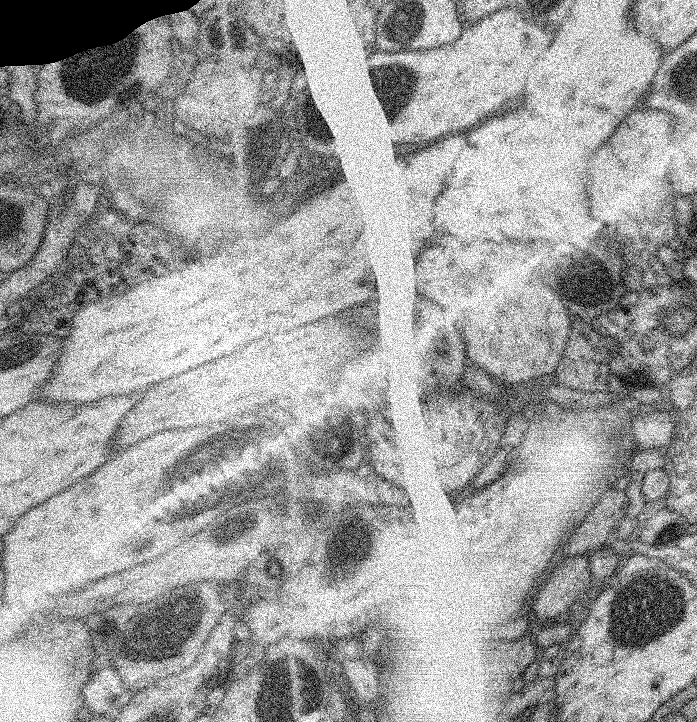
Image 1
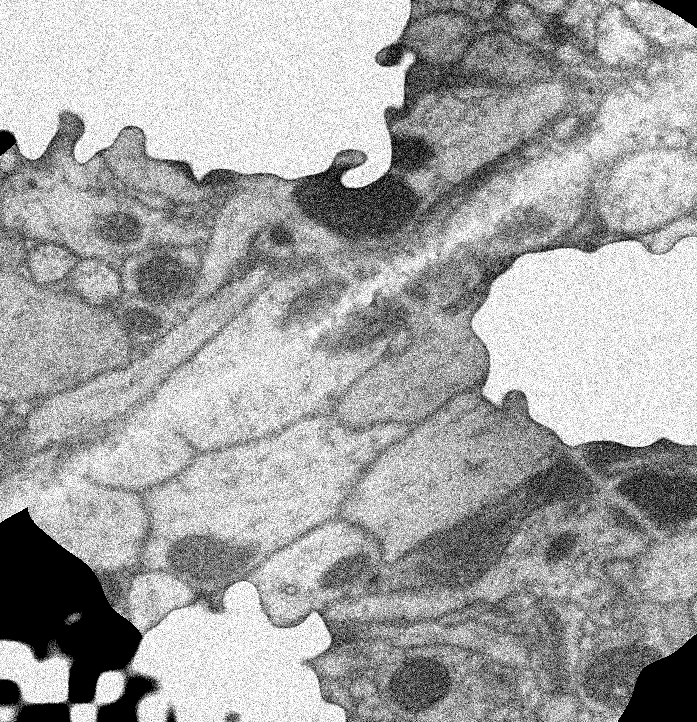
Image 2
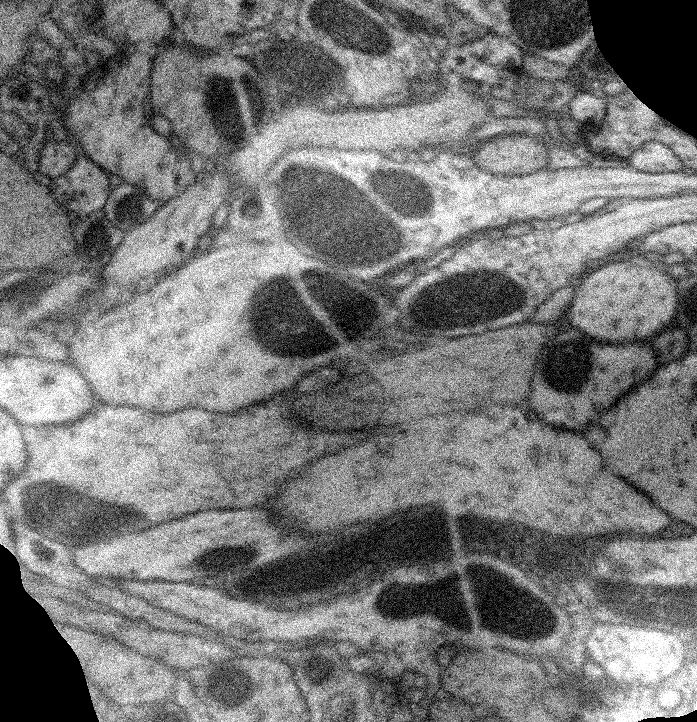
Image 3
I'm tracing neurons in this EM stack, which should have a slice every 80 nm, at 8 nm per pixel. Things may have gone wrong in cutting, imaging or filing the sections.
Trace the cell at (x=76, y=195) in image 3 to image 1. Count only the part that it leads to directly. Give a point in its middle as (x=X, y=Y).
(x=102, y=687)

